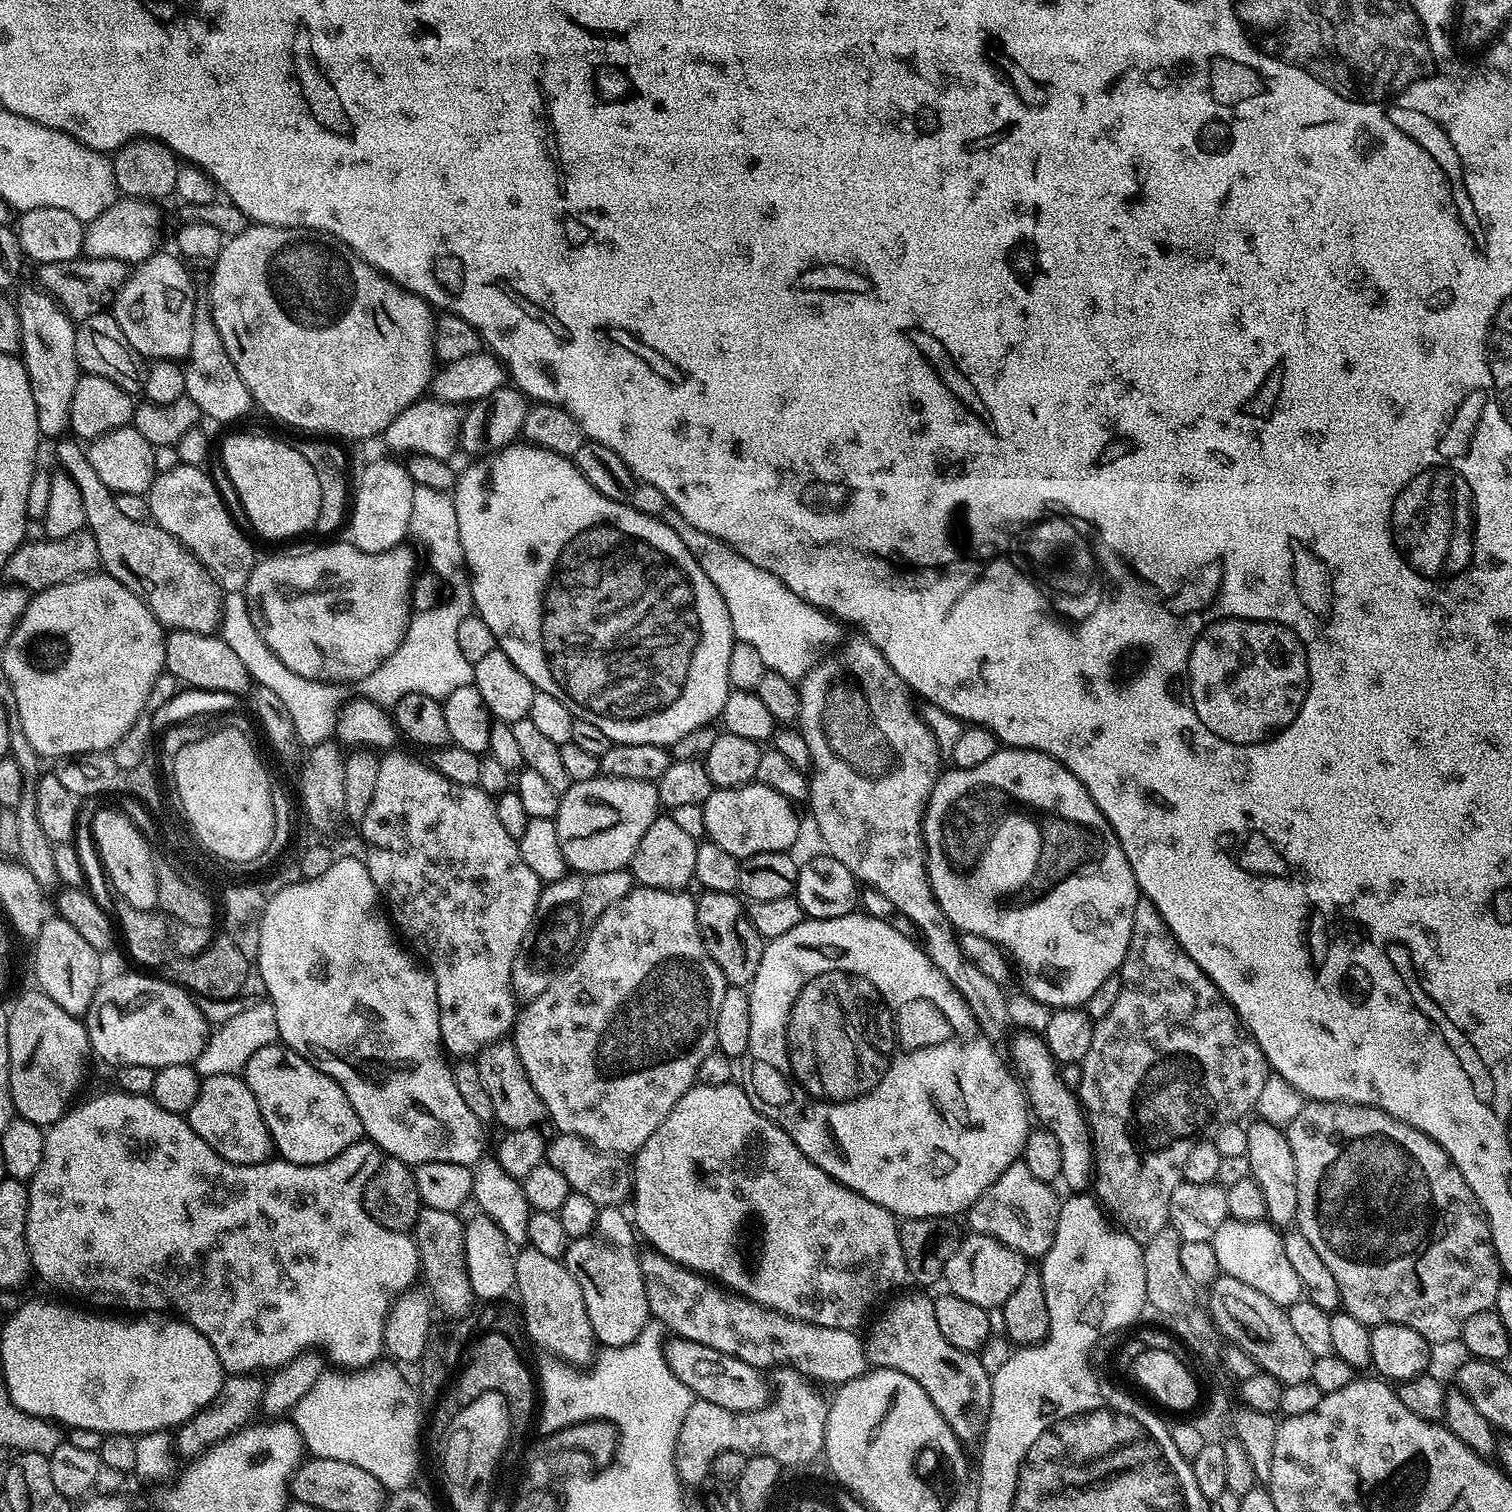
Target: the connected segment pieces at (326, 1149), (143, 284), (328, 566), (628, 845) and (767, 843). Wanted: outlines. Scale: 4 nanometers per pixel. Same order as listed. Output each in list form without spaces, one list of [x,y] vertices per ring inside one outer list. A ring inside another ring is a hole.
[[[282,1043],[262,1046],[250,1062],[246,1062],[242,1078],[250,1086],[250,1094],[254,1094],[258,1101],[258,1110],[262,1110],[262,1122],[266,1122],[266,1130],[270,1130],[270,1138],[275,1155],[291,1164],[321,1164],[330,1162],[330,1158],[338,1158],[346,1146],[358,1142],[364,1136],[364,1127],[354,1110],[350,1106],[350,1098],[322,1070],[318,1070],[305,1056]]]
[[[157,250],[131,269],[128,281],[116,292],[110,314],[122,326],[130,346],[145,361],[183,361],[190,354],[190,334],[198,307],[189,265],[171,251]],[[172,255],[172,256],[171,256]]]
[[[341,542],[341,544],[320,544],[317,548],[306,549],[305,552],[284,552],[281,556],[268,556],[265,560],[263,557],[252,568],[248,579],[246,589],[248,613],[269,650],[278,658],[282,658],[282,666],[290,666],[290,670],[294,674],[311,680],[322,680],[337,686],[345,686],[344,684],[350,683],[351,680],[362,682],[370,674],[374,674],[374,670],[378,670],[378,666],[382,666],[382,662],[386,662],[386,658],[390,658],[390,654],[394,654],[394,650],[398,650],[398,646],[402,642],[410,619],[408,590],[417,568],[416,560],[412,557],[408,546],[391,548],[389,552],[363,552],[352,544]]]
[[[601,774],[586,782],[574,782],[559,797],[554,817],[562,858],[573,873],[602,874],[628,868],[642,836],[661,812],[660,795],[651,780]]]
[[[743,784],[740,788],[717,788],[712,791],[710,798],[703,802],[706,830],[704,836],[712,840],[726,854],[734,854],[737,860],[745,860],[747,856],[763,852],[788,852],[791,844],[800,836],[800,820],[796,817],[793,801],[787,800],[778,790],[770,790],[765,784]]]

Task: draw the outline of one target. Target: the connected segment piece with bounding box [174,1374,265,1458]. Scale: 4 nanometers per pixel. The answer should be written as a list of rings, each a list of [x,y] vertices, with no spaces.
[[[256,1374],[225,1375],[222,1386],[213,1400],[191,1420],[181,1424],[174,1432],[174,1452],[177,1457],[197,1458],[215,1447],[216,1444],[241,1432],[257,1419],[265,1381]]]

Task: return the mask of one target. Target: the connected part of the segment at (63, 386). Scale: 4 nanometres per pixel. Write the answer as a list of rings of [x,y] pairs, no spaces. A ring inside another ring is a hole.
[[[35,287],[22,289],[20,297],[17,295],[14,300],[22,326],[20,352],[30,378],[30,394],[34,394],[40,435],[60,438],[70,429],[70,402],[74,398],[74,386],[78,386],[82,375],[74,350],[76,324],[51,292]]]

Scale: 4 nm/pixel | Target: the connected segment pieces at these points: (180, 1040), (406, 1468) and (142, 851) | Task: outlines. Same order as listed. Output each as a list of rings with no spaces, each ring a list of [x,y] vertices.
[[[132,972],[129,976],[116,976],[113,980],[105,979],[96,989],[83,1023],[88,1029],[91,1051],[100,1055],[111,1066],[129,1064],[146,1066],[153,1069],[179,1064],[192,1064],[202,1052],[210,1035],[208,1020],[199,1010],[197,1001],[179,984],[161,979],[155,974],[139,976]]]
[[[384,1363],[349,1374],[320,1376],[310,1394],[293,1408],[292,1423],[312,1456],[351,1462],[369,1471],[387,1491],[393,1492],[415,1483],[420,1464],[422,1407],[417,1389],[404,1381],[401,1369],[395,1363]]]
[[[116,806],[97,807],[93,814],[92,836],[112,892],[119,899],[130,902],[134,910],[153,911],[158,905],[158,891],[153,881],[148,849],[144,847],[144,842],[140,840],[140,836],[136,835],[124,817],[116,816]]]

